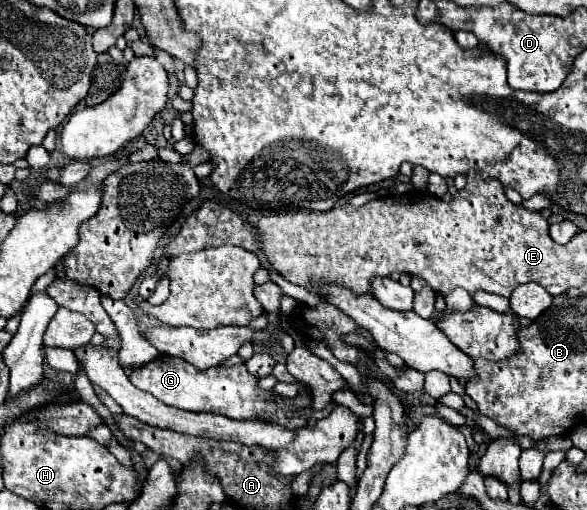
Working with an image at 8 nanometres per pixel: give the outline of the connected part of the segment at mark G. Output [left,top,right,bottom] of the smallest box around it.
[130,355,308,429]

